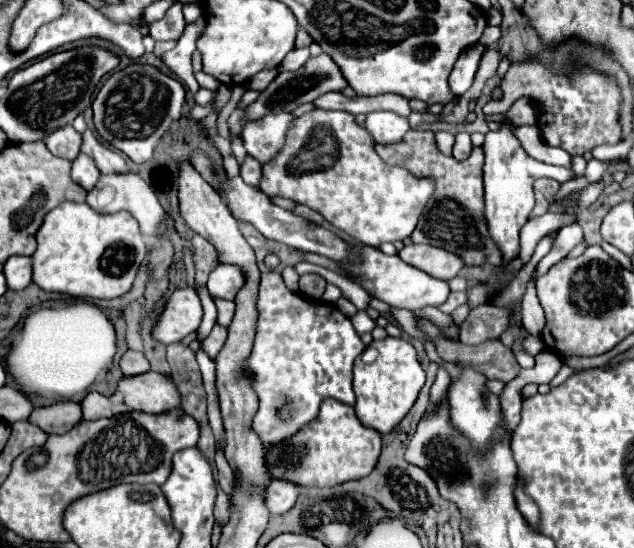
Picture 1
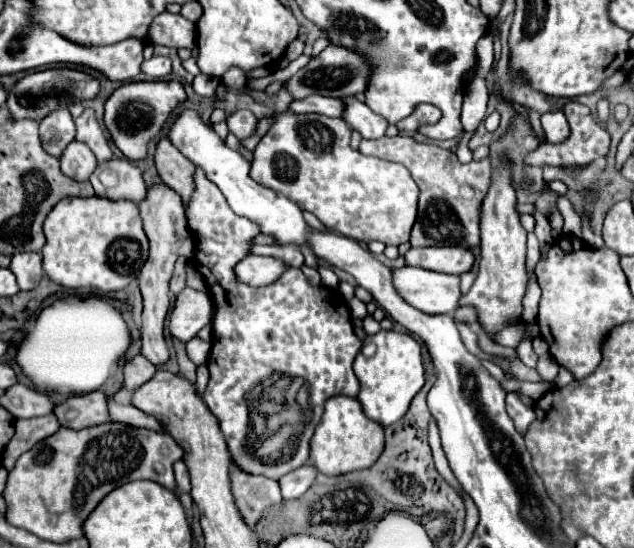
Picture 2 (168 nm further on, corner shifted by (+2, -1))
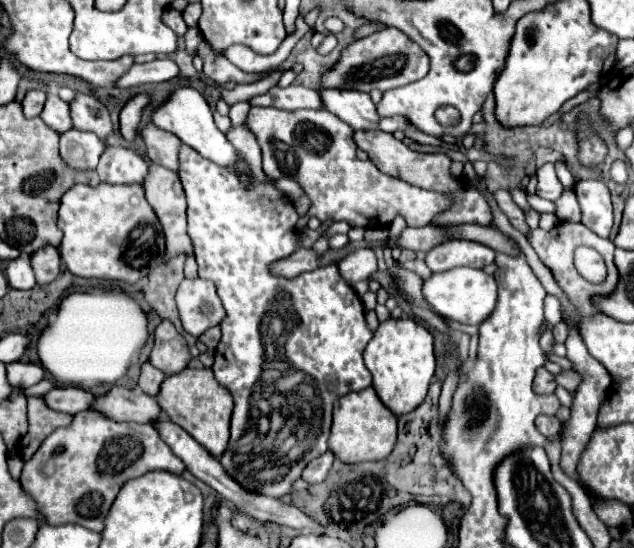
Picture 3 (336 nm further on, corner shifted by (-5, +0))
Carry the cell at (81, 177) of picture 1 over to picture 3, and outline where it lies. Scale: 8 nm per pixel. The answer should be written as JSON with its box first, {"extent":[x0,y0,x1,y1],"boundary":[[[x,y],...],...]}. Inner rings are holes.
{"extent":[60,128,106,170],"boundary":[[[72,128],[60,136],[62,160],[76,170],[94,170],[104,148],[106,146],[92,132],[80,132]]]}

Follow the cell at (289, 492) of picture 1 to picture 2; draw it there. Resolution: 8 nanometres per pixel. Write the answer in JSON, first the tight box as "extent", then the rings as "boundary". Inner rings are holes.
{"extent":[279,465,317,499],"boundary":[[[303,465],[287,475],[283,475],[279,479],[279,485],[281,485],[281,493],[283,493],[283,499],[297,499],[301,497],[315,481],[317,477],[317,469],[313,469],[313,465]]]}

